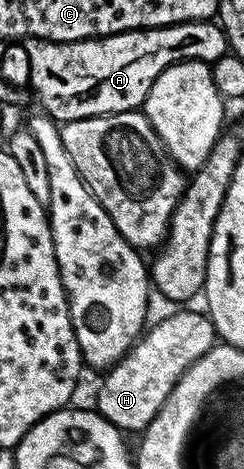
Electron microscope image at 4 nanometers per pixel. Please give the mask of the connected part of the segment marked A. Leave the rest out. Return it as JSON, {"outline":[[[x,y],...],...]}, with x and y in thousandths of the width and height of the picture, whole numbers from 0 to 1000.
{"outline":[[[762,45],[680,53],[668,60],[549,62],[537,68],[467,70],[459,77],[385,79],[365,85],[234,90],[119,79],[94,100],[119,111],[119,177],[143,194],[172,239],[238,258],[307,260],[316,254],[422,249],[455,241],[533,241],[582,230],[611,188],[643,160],[734,130],[824,130],[877,136],[934,115],[930,77],[881,45]]]}

